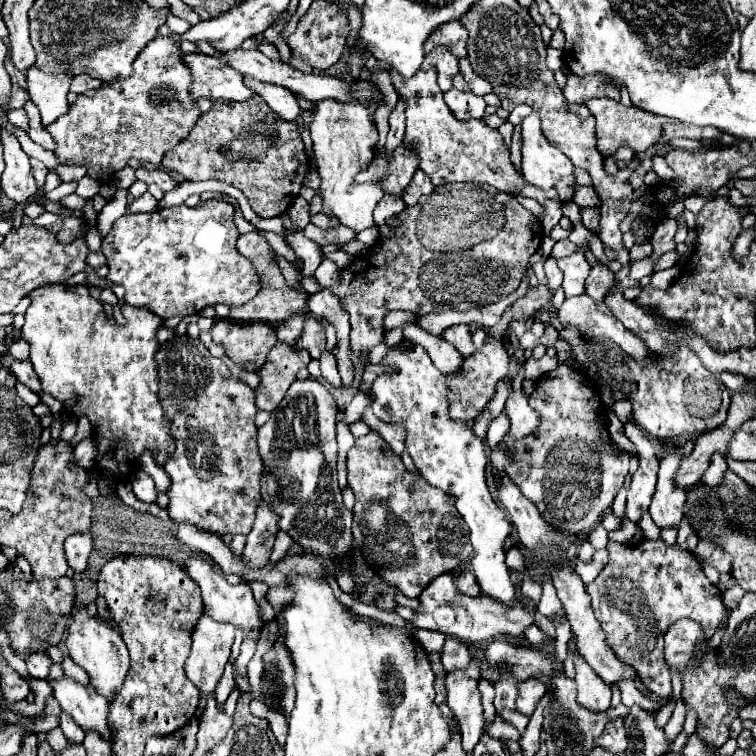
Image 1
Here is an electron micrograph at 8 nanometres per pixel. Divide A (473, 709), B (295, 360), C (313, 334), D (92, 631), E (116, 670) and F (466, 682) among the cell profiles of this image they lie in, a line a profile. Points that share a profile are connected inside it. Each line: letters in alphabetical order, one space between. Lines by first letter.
A F
B
C
D E

